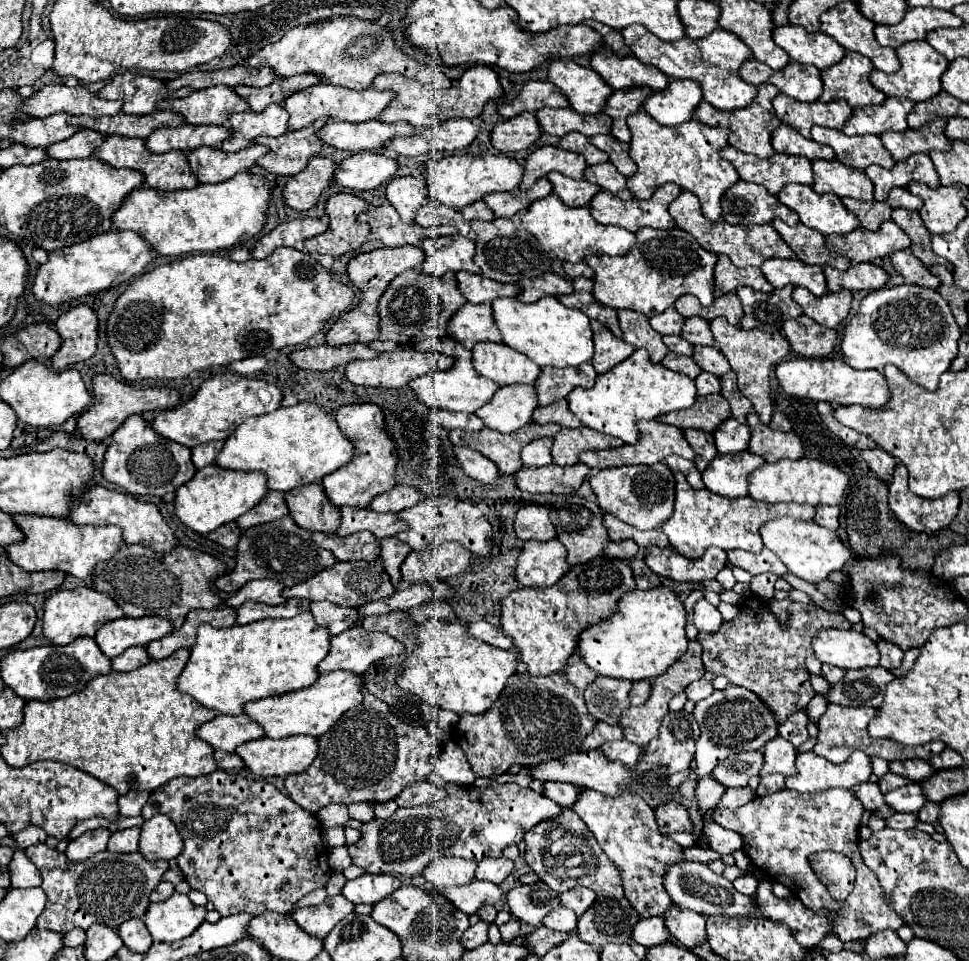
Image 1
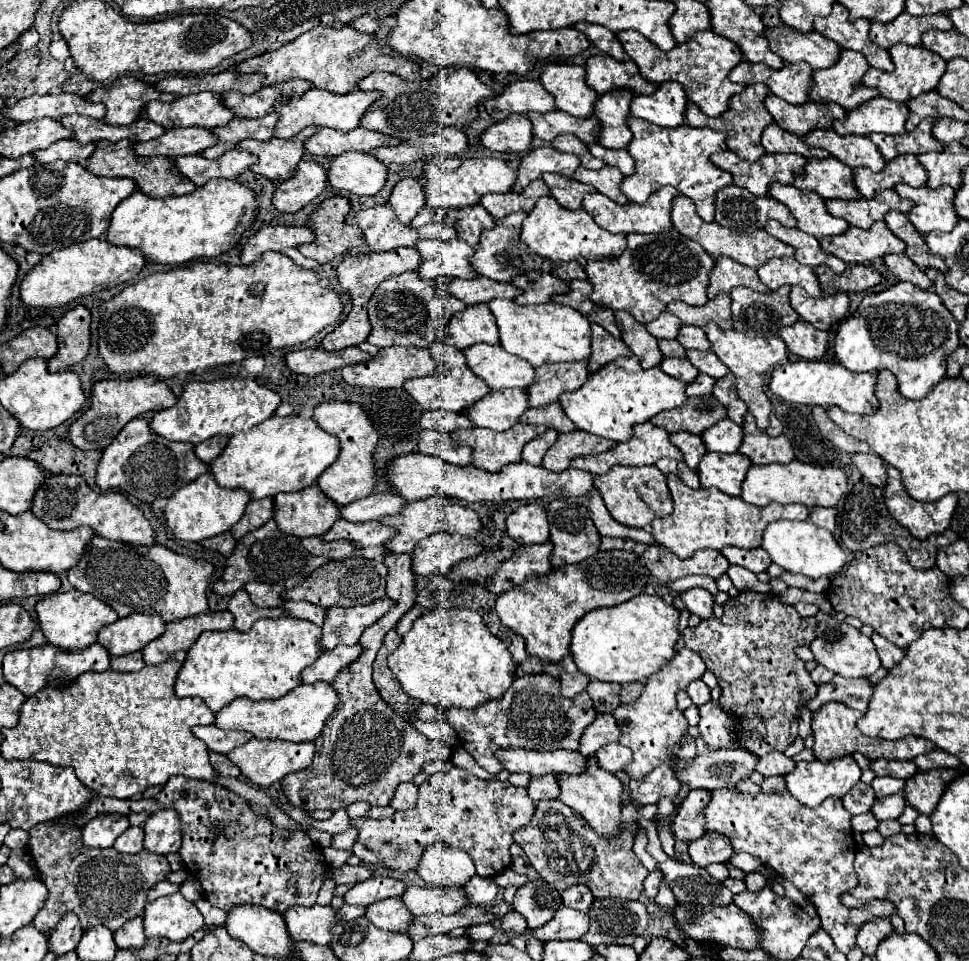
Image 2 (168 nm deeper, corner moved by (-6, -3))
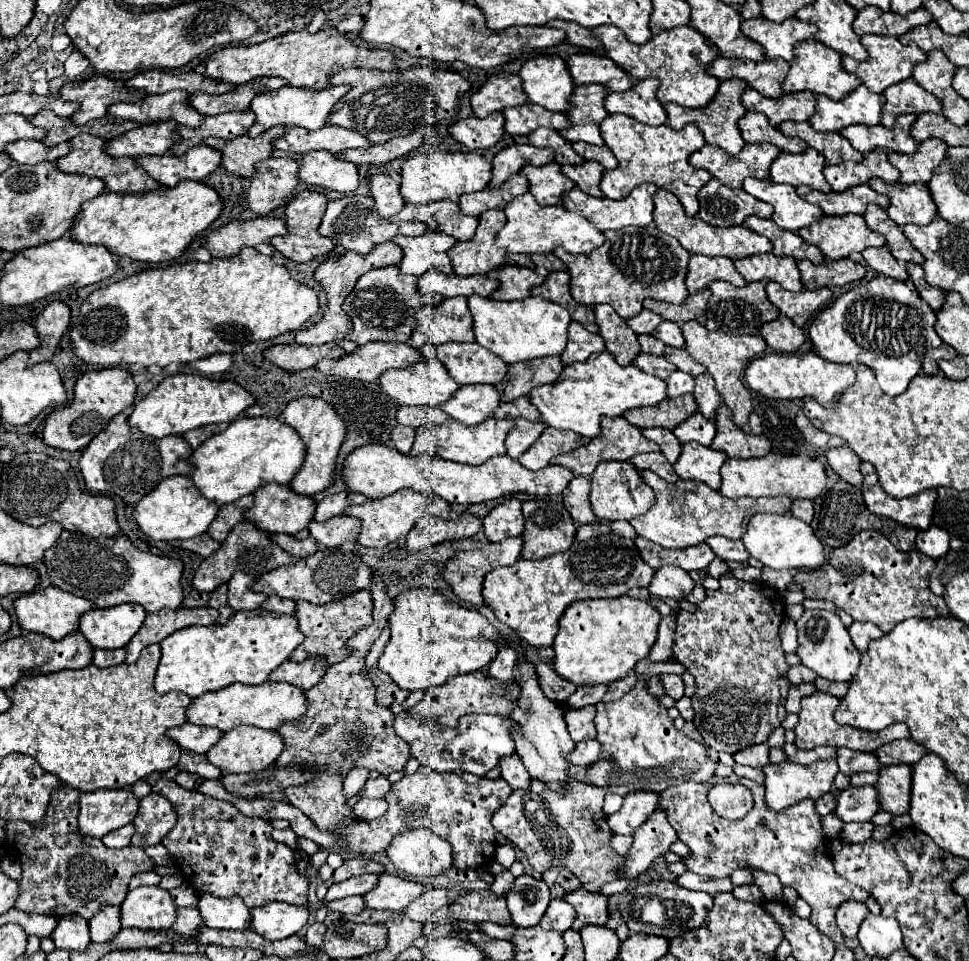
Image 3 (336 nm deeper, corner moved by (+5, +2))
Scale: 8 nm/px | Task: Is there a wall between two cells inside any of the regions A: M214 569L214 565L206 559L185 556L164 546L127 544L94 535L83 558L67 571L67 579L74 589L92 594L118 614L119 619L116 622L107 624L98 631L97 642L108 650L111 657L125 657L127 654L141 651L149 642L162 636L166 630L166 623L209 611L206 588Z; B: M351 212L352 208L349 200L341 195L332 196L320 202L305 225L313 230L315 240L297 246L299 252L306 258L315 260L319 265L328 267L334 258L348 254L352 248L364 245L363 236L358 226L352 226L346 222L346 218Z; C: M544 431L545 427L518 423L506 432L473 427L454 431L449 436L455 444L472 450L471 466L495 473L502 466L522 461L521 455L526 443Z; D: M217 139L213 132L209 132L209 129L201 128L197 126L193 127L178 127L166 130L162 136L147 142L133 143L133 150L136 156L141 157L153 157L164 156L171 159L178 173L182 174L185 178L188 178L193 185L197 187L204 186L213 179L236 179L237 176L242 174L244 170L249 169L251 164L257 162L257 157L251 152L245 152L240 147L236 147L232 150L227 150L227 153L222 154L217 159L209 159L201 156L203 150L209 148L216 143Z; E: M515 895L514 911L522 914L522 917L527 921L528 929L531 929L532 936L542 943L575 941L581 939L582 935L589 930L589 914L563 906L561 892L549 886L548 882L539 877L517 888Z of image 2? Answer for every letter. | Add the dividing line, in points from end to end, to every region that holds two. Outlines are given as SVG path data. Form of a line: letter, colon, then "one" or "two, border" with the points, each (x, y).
A: two, border (119, 618), (135, 611), (139, 613), (157, 613), (165, 623)
B: one
C: one
D: two, border (200, 154), (178, 155), (171, 159)
E: two, border (562, 904), (550, 920), (531, 930)

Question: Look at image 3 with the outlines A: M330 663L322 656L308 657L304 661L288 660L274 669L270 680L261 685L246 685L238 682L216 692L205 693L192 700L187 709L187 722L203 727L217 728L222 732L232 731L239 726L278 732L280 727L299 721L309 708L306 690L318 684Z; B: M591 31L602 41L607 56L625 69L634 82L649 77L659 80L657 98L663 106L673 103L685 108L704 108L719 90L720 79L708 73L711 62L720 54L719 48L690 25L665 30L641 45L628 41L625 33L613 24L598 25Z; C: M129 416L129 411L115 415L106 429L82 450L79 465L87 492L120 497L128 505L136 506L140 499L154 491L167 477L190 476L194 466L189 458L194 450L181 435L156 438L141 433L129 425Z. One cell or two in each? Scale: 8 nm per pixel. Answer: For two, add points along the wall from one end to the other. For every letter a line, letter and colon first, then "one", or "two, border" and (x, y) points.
A: two, border (269, 680), (290, 682), (305, 690)
B: one
C: one

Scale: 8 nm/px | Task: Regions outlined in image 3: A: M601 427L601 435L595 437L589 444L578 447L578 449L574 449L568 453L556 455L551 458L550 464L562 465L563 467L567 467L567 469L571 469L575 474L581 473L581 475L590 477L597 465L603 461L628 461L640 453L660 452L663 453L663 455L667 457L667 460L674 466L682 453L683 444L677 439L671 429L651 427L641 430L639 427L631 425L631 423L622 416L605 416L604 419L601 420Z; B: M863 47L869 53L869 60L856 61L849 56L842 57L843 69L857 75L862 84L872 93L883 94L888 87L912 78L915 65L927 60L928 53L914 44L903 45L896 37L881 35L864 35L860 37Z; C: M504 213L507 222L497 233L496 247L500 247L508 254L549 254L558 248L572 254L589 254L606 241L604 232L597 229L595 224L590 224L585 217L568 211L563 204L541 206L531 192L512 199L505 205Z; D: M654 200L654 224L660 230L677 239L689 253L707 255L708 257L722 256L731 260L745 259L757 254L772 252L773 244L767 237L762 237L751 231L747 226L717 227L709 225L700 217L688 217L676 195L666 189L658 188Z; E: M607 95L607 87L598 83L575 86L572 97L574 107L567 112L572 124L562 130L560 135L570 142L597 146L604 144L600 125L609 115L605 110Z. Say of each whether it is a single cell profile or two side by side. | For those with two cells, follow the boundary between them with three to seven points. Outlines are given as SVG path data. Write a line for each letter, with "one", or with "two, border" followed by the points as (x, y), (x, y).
A: two, border (642, 430), (641, 432), (652, 440), (660, 451)
B: one
C: one
D: one
E: one

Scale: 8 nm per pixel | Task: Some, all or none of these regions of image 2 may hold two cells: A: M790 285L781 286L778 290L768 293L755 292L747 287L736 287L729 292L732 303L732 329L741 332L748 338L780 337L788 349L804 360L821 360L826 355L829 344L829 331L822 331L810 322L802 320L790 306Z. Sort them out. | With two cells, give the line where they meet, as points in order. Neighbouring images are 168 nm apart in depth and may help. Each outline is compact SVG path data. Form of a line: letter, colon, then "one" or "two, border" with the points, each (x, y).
A: two, border (800, 319), (784, 327), (778, 333), (779, 336)

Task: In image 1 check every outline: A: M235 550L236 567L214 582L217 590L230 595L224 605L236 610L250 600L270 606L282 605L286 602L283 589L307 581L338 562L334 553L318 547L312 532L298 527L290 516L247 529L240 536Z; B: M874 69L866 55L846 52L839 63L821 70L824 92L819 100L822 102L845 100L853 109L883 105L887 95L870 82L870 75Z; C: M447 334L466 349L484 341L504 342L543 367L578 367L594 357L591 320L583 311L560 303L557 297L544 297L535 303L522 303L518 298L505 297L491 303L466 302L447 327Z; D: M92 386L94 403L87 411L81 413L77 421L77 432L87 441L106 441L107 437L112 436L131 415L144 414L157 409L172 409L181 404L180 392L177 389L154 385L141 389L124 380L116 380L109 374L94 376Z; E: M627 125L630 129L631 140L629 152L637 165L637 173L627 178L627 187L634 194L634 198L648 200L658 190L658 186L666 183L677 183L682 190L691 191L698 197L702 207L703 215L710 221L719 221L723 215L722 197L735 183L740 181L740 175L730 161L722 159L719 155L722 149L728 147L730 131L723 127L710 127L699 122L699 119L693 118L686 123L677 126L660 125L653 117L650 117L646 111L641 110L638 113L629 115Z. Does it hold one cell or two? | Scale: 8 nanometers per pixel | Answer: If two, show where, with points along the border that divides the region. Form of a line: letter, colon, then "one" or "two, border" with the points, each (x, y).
A: two, border (284, 588), (274, 578), (257, 578), (246, 582), (230, 596)
B: one
C: two, border (491, 303), (493, 321), (502, 341)
D: one
E: one

